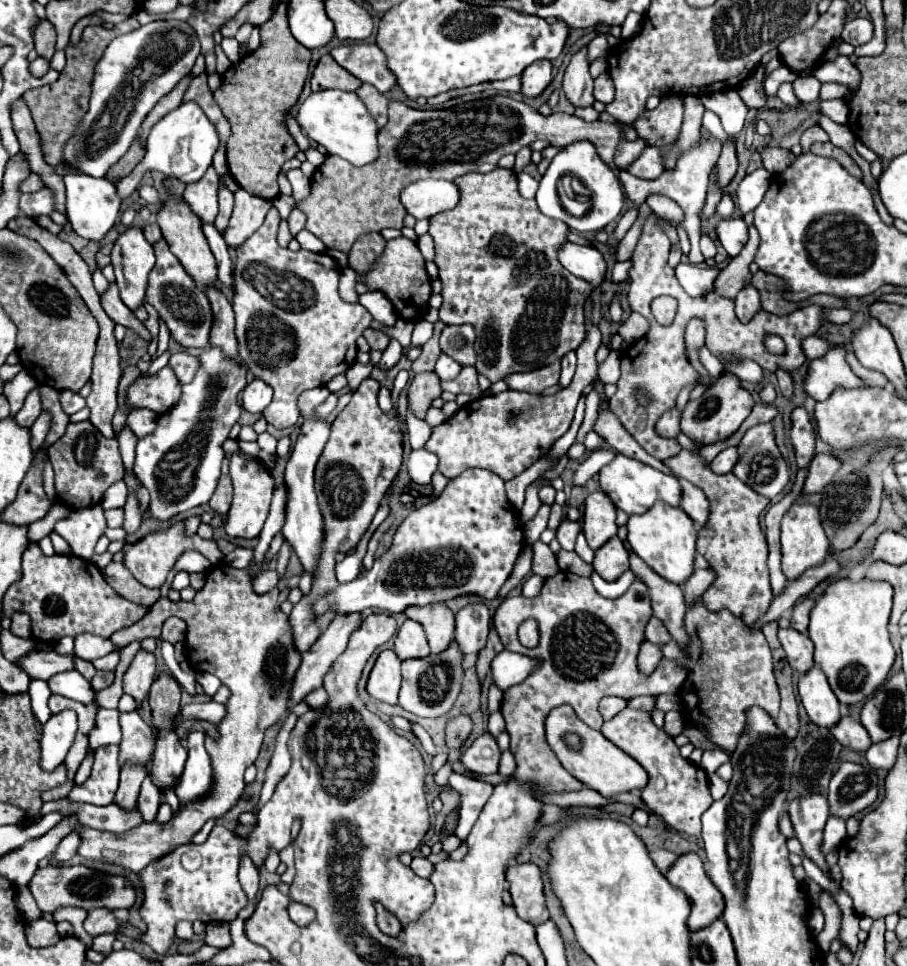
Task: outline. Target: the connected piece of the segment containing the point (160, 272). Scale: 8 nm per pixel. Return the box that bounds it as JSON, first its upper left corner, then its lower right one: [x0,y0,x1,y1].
[145,240,213,348]

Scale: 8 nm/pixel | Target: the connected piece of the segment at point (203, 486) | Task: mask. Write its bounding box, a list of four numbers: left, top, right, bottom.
[133,348,247,520]

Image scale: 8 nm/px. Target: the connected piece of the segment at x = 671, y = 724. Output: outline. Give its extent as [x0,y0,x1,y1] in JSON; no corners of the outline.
[665,710,683,738]

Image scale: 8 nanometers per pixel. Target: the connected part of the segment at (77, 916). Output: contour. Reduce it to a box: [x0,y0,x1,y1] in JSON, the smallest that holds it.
[55,908,93,947]

